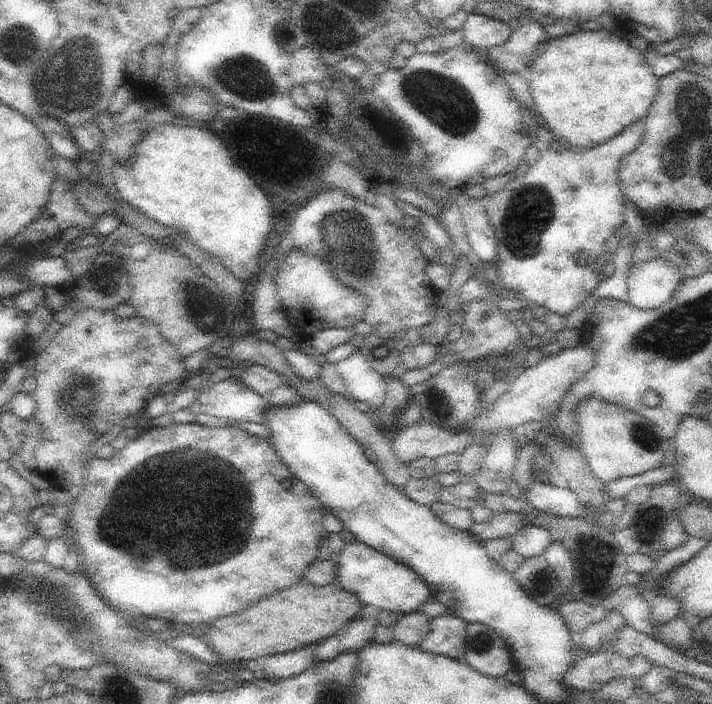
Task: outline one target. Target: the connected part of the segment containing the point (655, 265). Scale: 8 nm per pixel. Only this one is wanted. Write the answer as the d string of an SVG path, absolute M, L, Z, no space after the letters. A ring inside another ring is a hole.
M666 255L634 263L627 276L629 303L638 309L663 305L682 282L681 273Z

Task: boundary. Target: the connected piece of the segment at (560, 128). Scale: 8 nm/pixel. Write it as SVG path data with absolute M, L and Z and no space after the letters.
M579 28L575 33L551 38L546 51L534 57L529 70L527 81L535 109L553 134L566 140L568 147L589 149L600 146L633 122L644 120L659 89L659 78L652 73L644 54L607 29L592 31Z

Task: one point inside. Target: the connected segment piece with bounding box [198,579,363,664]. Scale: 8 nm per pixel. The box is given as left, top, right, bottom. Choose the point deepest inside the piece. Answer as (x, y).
(289, 619)

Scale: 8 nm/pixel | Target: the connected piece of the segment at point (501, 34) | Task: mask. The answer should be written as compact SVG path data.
M470 13L461 33L468 46L489 51L499 44L504 44L513 31L507 22L491 19L480 13Z

